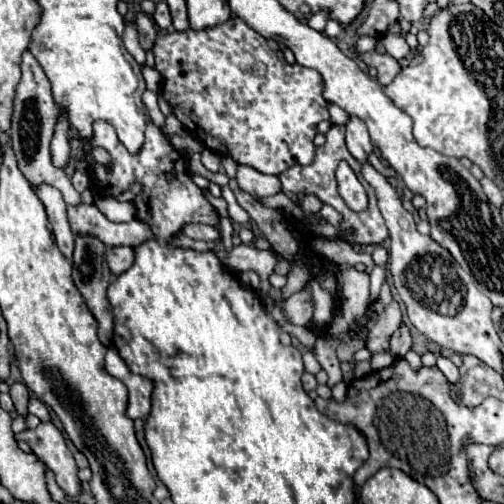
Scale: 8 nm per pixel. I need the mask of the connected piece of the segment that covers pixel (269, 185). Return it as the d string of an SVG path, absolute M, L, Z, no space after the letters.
M238 165L236 181L240 189L250 193L252 197L268 197L280 193L280 181L274 175L264 175L248 165Z

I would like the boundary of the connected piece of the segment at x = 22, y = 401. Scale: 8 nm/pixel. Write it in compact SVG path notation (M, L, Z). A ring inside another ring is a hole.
M12 383L10 385L10 395L12 395L12 401L14 401L14 407L20 415L28 415L26 411L26 405L28 405L28 389L24 383Z

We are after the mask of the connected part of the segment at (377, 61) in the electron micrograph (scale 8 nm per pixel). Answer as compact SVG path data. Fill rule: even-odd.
M366 51L366 53L358 53L360 61L364 61L368 67L376 67L378 69L378 81L382 85L390 85L394 81L394 77L400 71L400 65L396 63L394 57L386 55L386 53L378 53L378 51Z

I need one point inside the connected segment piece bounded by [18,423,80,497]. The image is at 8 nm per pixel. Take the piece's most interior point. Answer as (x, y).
(46, 441)

